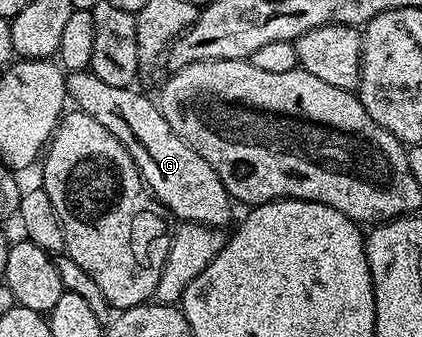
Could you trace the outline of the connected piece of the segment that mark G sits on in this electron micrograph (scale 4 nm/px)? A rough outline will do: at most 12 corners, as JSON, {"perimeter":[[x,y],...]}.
{"perimeter":[[72,71],[67,96],[131,151],[173,218],[224,227],[233,198],[132,87]]}

